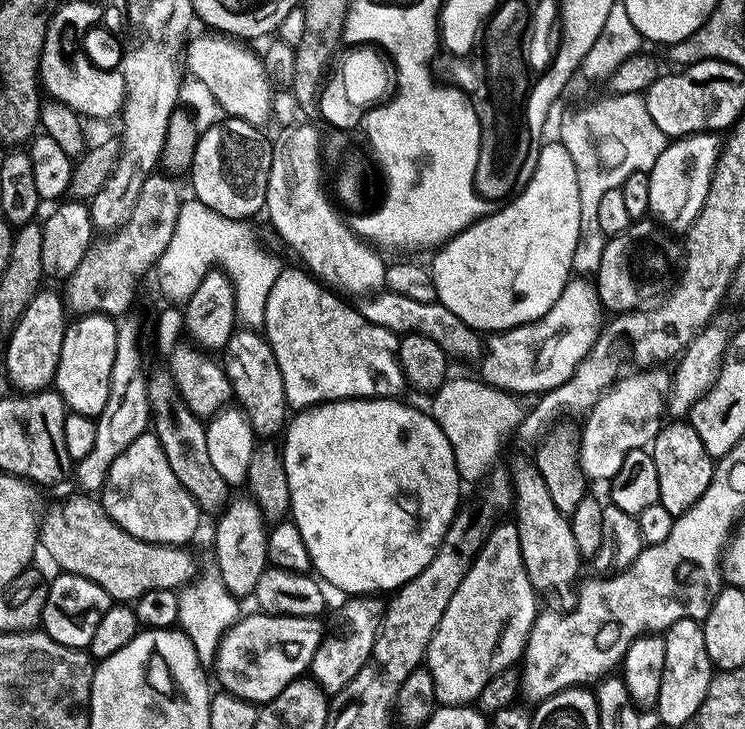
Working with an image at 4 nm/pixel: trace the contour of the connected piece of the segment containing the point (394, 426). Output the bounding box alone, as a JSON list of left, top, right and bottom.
[282,398,462,598]

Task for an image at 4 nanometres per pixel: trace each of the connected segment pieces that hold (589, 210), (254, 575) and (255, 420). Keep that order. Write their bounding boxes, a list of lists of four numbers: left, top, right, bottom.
[[559,94,666,277],[214,499,268,597],[222,330,290,438]]

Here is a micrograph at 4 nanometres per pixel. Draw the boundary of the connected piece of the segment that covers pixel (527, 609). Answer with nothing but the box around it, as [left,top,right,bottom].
[426,522,538,706]

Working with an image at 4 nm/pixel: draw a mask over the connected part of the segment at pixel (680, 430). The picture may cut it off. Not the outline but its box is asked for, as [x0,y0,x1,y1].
[650,422,714,518]

